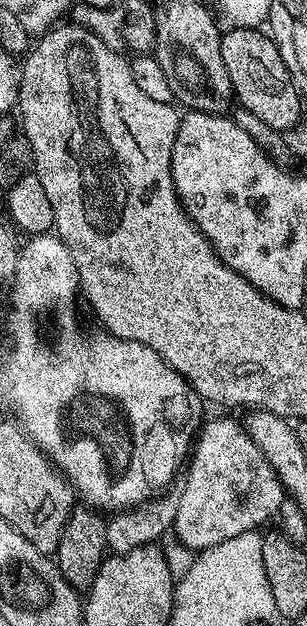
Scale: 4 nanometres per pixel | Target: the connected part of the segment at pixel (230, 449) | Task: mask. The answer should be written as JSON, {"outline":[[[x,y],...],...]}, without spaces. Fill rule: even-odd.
{"outline":[[[216,418],[206,423],[197,433],[188,463],[184,472],[186,480],[182,494],[177,497],[177,510],[172,527],[181,544],[201,552],[214,547],[224,540],[230,540],[238,534],[259,529],[269,517],[275,517],[286,491],[271,465],[268,464],[259,447],[250,438],[245,427],[230,418]]]}

